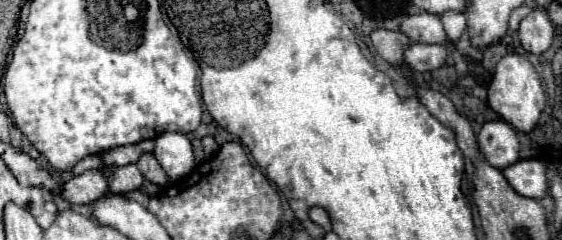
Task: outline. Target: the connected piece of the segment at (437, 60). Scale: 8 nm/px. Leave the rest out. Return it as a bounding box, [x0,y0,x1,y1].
[406,43,446,73]

